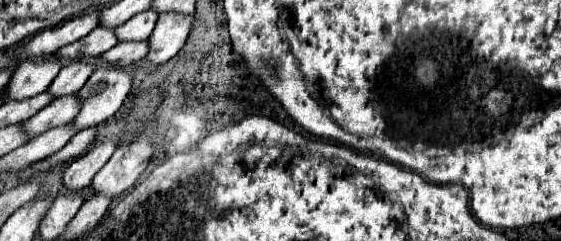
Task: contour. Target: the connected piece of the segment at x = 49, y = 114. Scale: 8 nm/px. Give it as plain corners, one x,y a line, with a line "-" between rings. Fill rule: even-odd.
76,94
60,96
54,100
54,104
48,104
24,124
26,128
30,128
30,132
34,132
34,136
38,136
58,124
70,124
78,116
80,106
82,106
82,100

